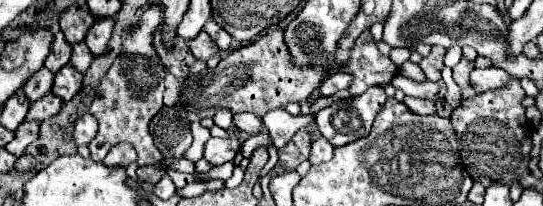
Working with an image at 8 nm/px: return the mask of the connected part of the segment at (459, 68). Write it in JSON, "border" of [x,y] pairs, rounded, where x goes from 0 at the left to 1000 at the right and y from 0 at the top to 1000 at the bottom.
{"border":[[[851,286],[840,325],[836,325],[836,393],[843,403],[843,422],[851,432],[851,471],[855,481],[862,481],[866,461],[877,461],[877,442],[866,422],[866,403],[862,403],[862,364],[866,364],[866,345],[873,335],[873,306],[869,296],[862,296],[862,286]]]}

